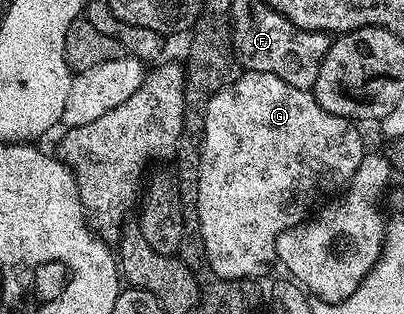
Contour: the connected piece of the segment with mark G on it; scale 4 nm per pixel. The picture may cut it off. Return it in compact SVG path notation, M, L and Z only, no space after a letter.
M243 71L235 82L229 83L224 89L216 89L211 98L205 102L204 109L207 110L203 113L203 133L201 129L199 146L199 186L193 195L195 209L199 212L199 233L203 236L203 249L207 252L207 261L211 264L212 271L217 276L224 277L227 280L224 282L243 283L239 281L245 280L246 277L259 277L271 264L273 266L276 264L277 239L294 225L302 225L308 220L309 214L324 200L322 197L326 193L338 194L344 187L350 186L365 152L363 137L359 134L360 126L356 122L325 111L325 107L317 103L314 92L293 87L285 83L285 79L277 79L277 75L272 73Z

